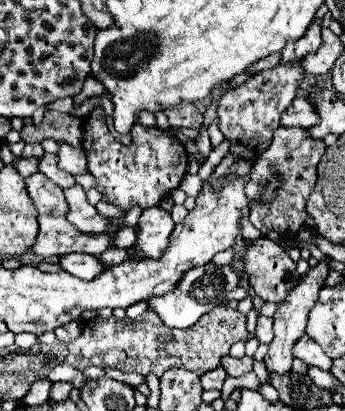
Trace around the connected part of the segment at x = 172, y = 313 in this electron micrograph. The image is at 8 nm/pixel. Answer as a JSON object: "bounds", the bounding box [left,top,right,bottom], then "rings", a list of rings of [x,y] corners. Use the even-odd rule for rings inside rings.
{"bounds":[149,262,243,328],"rings":[[[209,262],[209,264],[203,264],[203,266],[187,272],[175,292],[165,294],[165,296],[149,298],[149,308],[155,310],[161,316],[165,326],[169,326],[169,328],[189,328],[191,324],[195,324],[199,320],[199,316],[203,316],[203,314],[211,312],[215,306],[223,304],[227,292],[235,290],[241,284],[241,280],[243,280],[243,276],[233,266],[229,266],[229,264],[215,266],[213,262]]]}

